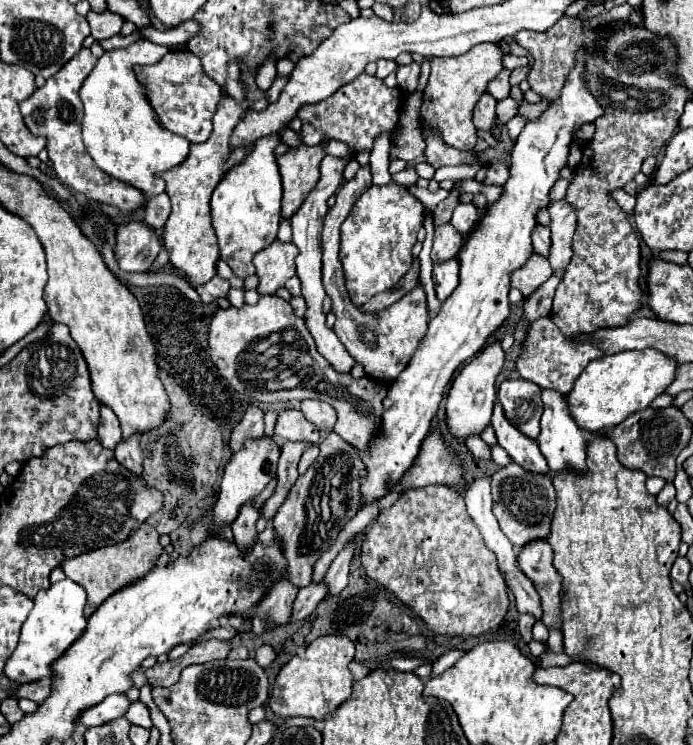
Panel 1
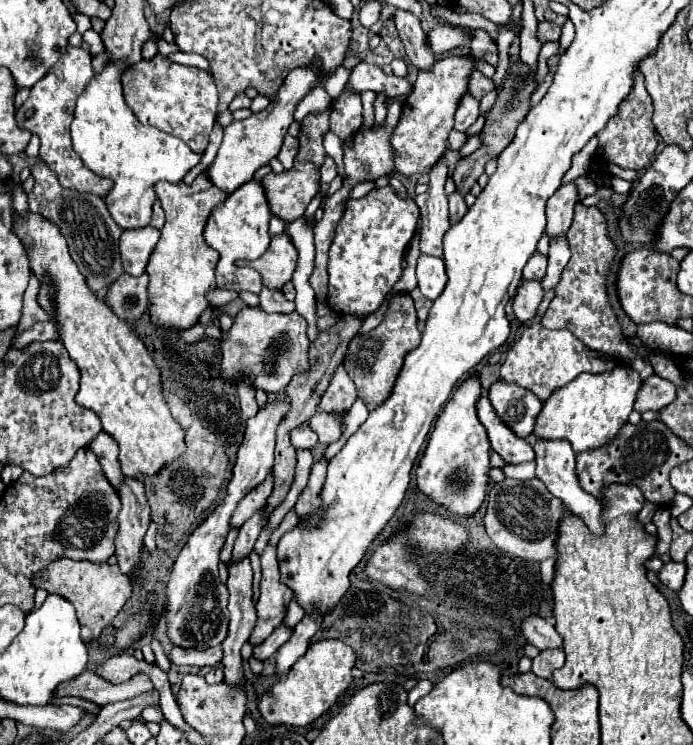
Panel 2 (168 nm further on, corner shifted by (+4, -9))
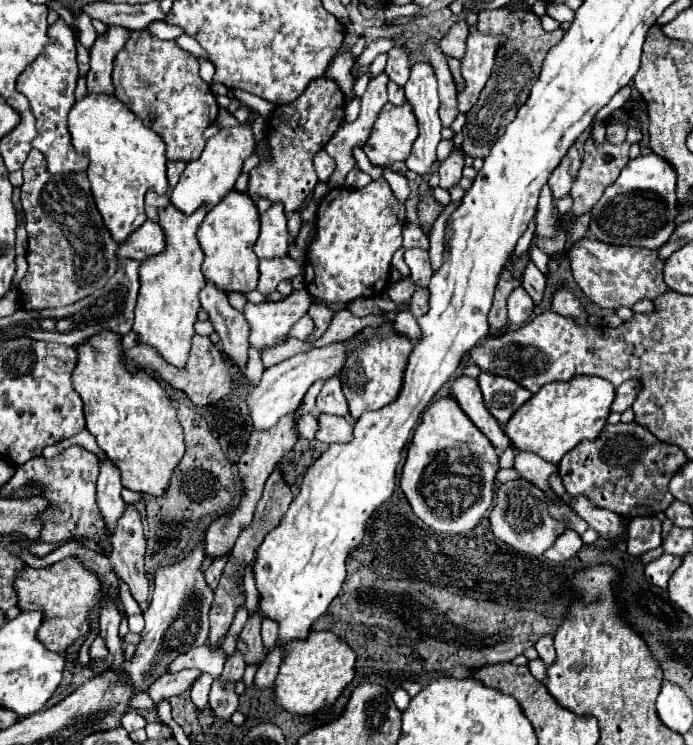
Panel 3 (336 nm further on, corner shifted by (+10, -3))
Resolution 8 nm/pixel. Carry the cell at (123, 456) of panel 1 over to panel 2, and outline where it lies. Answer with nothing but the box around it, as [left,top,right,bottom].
[116,477,150,573]

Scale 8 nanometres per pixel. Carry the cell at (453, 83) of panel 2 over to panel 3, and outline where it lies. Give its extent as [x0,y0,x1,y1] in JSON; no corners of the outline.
[362,103,418,167]

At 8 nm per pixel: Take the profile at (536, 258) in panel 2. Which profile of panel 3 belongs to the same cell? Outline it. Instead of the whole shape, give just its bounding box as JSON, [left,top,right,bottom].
[522,263,546,305]

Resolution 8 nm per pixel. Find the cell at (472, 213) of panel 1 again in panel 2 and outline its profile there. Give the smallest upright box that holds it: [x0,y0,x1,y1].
[448,193,468,223]

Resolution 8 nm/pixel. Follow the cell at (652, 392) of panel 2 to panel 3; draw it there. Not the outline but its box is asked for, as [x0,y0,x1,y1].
[612,379,640,413]

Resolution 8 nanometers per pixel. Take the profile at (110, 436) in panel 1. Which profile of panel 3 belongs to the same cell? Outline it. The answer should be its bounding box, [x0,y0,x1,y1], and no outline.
[98,457,126,535]

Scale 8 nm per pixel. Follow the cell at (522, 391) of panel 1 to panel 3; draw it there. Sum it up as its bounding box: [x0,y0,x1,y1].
[478,373,532,425]

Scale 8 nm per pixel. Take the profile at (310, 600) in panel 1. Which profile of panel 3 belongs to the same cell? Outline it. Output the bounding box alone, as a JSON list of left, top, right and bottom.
[220,651,246,683]

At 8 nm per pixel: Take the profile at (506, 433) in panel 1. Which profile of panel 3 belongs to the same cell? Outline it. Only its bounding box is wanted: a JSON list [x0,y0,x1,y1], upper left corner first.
[450,375,508,449]

